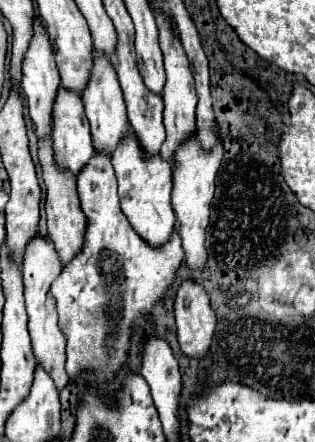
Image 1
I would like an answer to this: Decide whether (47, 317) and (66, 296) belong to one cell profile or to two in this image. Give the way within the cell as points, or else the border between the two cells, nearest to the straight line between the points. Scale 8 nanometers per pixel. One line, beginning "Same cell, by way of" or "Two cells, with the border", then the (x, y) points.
Two cells, with the border (63, 266), (61, 274), (51, 285), (50, 292), (56, 299), (58, 324), (63, 335), (66, 337), (65, 369), (70, 380)

